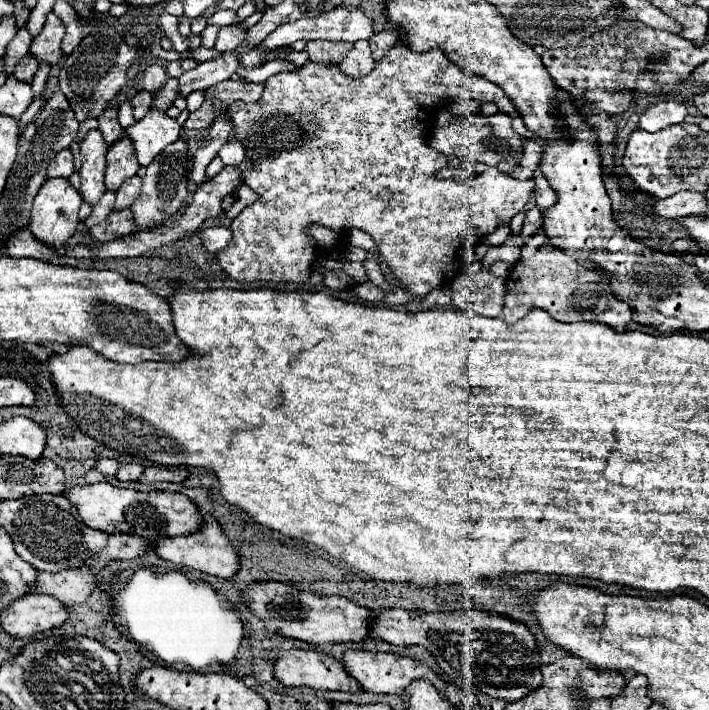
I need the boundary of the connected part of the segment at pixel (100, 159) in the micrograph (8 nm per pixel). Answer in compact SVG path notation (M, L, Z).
M90 130L80 144L80 154L82 154L80 192L82 192L84 200L90 204L96 204L100 200L100 196L106 192L106 186L104 186L106 152L108 152L108 144L100 136L100 132Z

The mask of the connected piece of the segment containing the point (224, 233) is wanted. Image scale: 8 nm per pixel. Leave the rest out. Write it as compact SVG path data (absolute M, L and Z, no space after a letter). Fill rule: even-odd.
M224 226L206 228L206 230L202 230L202 240L204 240L204 248L208 252L218 252L224 246L228 246L228 242L232 240L232 230L224 228Z

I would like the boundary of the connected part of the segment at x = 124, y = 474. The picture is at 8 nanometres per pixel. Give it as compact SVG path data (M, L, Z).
M124 464L124 466L120 466L116 478L118 478L120 482L136 482L136 480L140 478L142 470L144 470L144 468L142 468L140 464Z

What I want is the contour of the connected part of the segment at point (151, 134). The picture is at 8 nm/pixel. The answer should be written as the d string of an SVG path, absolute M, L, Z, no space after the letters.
M152 108L144 118L126 128L126 134L134 142L136 158L142 166L148 166L154 156L158 156L170 142L180 138L182 126L176 118L170 118L166 112Z

